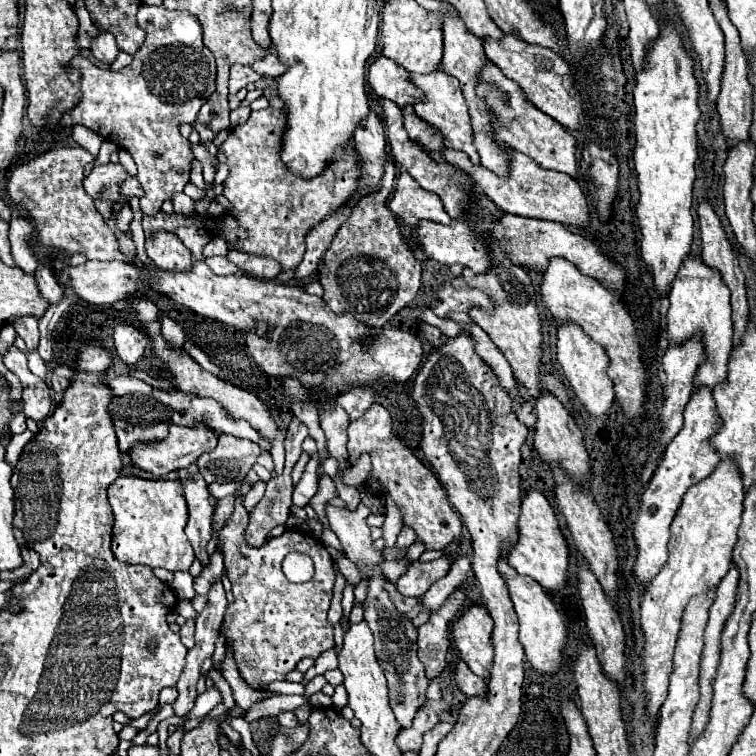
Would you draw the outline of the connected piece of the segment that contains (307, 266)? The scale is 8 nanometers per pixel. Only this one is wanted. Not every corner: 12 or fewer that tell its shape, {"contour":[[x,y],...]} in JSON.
{"contour":[[346,205],[306,237],[306,253],[296,279],[320,265],[336,231],[352,209]]}

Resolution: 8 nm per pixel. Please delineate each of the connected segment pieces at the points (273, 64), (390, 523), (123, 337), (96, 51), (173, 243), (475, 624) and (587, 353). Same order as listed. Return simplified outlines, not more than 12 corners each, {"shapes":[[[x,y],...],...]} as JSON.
{"shapes":[[[276,53],[254,63],[254,71],[264,77],[280,77],[286,65]],[[386,499],[384,539],[394,547],[402,529],[402,513],[398,505]],[[116,325],[112,337],[120,359],[134,365],[148,345],[134,325]],[[100,31],[92,55],[112,65],[120,53],[114,35]],[[164,229],[146,237],[146,255],[158,269],[188,271],[192,253]],[[480,605],[454,623],[462,661],[482,679],[494,659],[494,621]],[[578,323],[558,327],[558,363],[592,417],[614,403],[610,359]]]}

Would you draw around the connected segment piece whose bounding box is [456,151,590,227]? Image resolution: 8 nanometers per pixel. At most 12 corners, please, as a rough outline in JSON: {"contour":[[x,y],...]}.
{"contour":[[512,153],[506,179],[474,181],[506,213],[586,227],[578,181]]}

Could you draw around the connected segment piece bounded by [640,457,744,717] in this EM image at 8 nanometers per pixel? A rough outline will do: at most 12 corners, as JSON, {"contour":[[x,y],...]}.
{"contour":[[724,457],[690,487],[642,599],[648,713],[682,613],[732,565],[744,485]]}

